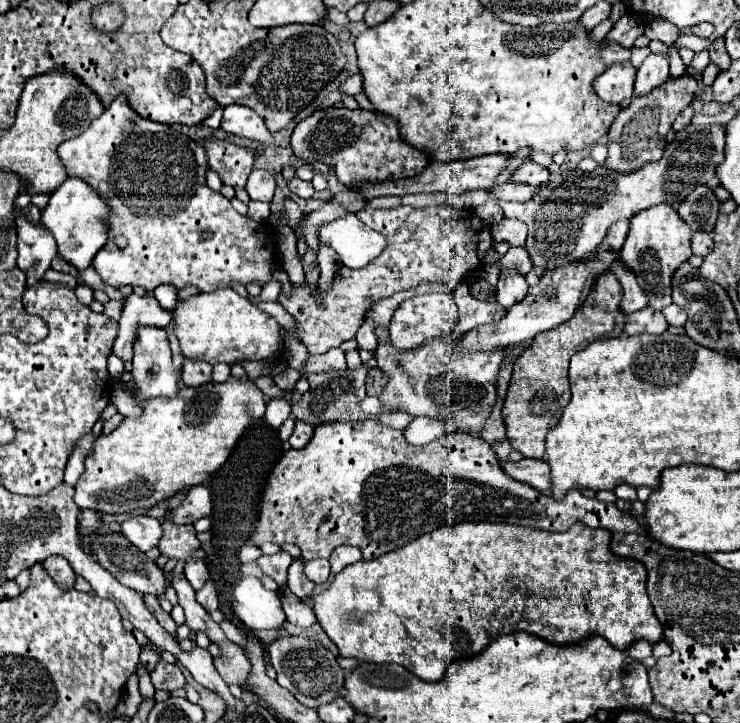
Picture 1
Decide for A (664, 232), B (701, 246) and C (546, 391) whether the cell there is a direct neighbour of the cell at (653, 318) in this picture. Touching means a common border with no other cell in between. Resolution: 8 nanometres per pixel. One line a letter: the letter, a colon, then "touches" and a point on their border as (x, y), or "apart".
A: touches (653, 308)
B: apart
C: touches (624, 325)

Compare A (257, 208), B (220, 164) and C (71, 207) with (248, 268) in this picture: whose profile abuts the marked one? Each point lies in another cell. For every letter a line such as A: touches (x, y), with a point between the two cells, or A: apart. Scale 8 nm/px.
A: touches (255, 220)
B: touches (205, 153)
C: touches (105, 205)

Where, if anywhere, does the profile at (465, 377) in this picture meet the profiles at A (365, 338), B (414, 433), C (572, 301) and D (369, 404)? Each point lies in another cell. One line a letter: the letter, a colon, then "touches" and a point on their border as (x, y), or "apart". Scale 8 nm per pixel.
A: touches (374, 330)
B: touches (432, 417)
C: touches (502, 346)
D: touches (383, 404)

